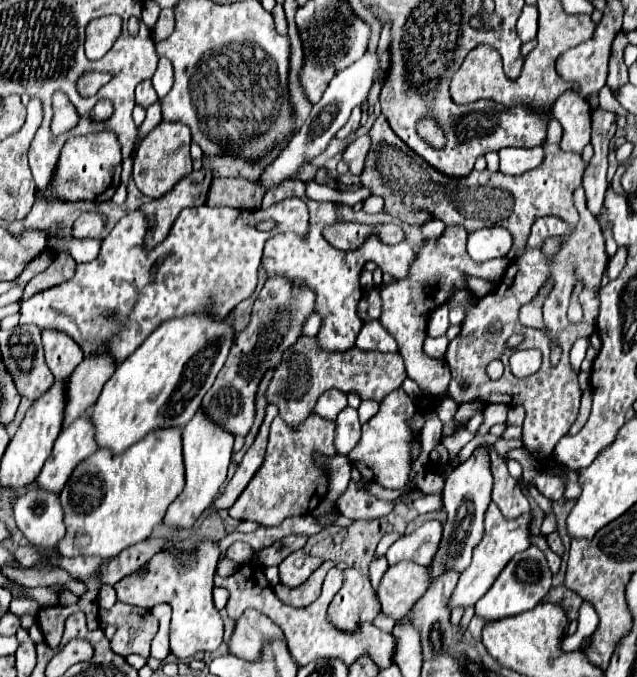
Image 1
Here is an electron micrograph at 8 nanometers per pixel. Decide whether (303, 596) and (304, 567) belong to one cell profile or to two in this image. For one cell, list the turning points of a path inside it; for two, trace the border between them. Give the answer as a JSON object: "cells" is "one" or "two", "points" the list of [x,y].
{"cells":"two","points":[[280,583],[291,588],[301,586],[301,584],[304,584],[323,565],[326,559]]}

